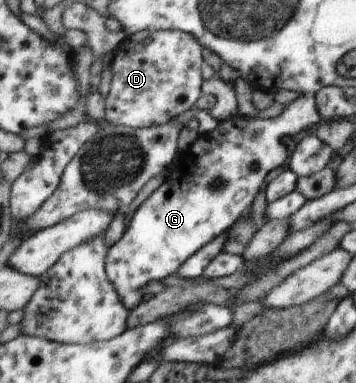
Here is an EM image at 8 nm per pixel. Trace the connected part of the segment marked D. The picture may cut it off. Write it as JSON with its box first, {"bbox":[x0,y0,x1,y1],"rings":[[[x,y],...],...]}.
{"bbox":[104,29,201,129],"rings":[[[166,29],[126,36],[111,56],[111,87],[104,99],[104,121],[131,129],[168,123],[200,99],[201,62],[201,48],[191,34]]]}

